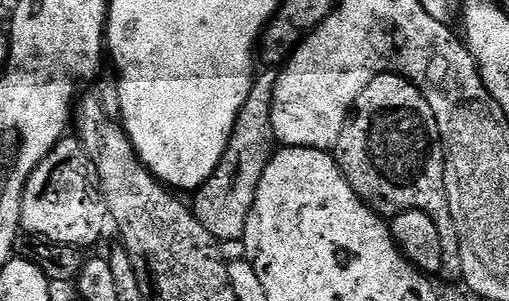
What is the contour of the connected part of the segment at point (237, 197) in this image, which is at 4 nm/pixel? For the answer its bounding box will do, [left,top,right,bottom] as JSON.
[195,70,276,245]

